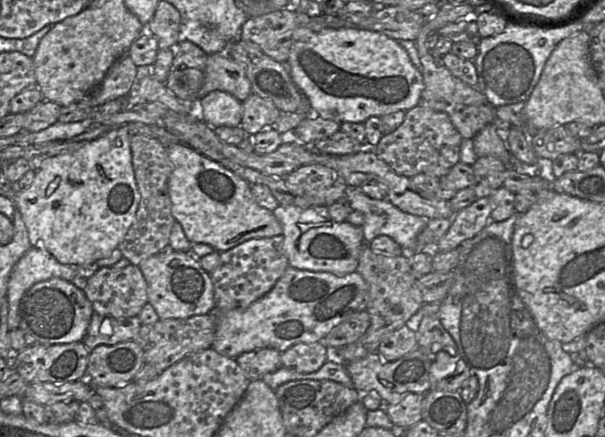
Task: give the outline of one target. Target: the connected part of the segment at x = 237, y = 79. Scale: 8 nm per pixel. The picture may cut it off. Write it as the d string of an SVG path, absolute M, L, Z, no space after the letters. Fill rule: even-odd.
M216 53L208 56L199 98L216 90L225 91L241 102L252 94L252 87L246 75L245 65L233 60L226 53Z

